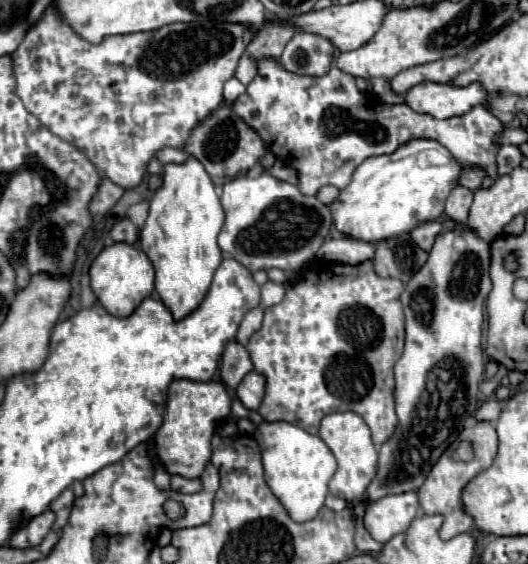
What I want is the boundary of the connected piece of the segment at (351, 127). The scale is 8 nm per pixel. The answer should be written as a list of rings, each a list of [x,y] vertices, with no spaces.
[[[260,60],[258,76],[232,104],[232,110],[260,134],[266,148],[280,162],[290,164],[298,172],[298,188],[306,196],[316,196],[324,186],[344,188],[356,166],[366,158],[392,154],[416,138],[436,140],[448,148],[462,168],[482,168],[492,180],[498,178],[496,154],[504,124],[482,104],[462,116],[436,120],[428,114],[412,112],[406,104],[390,106],[374,96],[360,94],[354,78],[338,68],[330,68],[322,78],[314,78],[296,76],[274,60]]]

